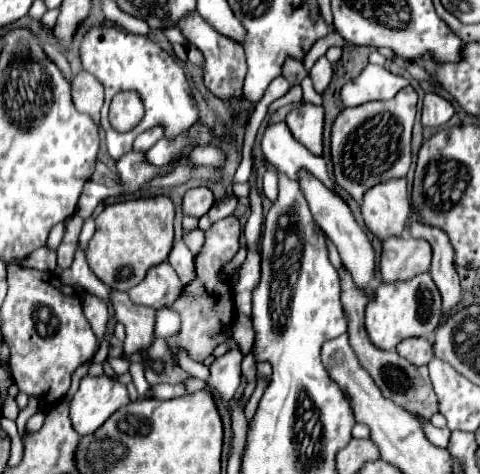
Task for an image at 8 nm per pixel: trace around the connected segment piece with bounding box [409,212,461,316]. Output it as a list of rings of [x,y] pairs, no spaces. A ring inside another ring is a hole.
[[[411,212],[409,230],[413,238],[423,238],[433,248],[433,262],[429,272],[443,300],[443,316],[447,316],[461,302],[461,288],[459,288],[455,264],[453,264],[453,248],[449,244],[449,238],[439,228],[419,224],[415,212]]]

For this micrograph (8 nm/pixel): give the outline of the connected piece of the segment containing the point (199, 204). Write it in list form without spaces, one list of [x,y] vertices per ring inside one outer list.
[[[197,186],[185,192],[183,196],[183,212],[191,214],[191,216],[203,216],[209,212],[209,208],[213,206],[215,196],[211,192],[211,188],[207,186]]]

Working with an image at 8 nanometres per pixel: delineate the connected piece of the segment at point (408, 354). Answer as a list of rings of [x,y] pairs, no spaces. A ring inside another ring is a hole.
[[[427,338],[401,340],[397,344],[397,352],[399,352],[399,356],[403,356],[405,360],[409,360],[411,364],[417,364],[417,366],[427,364],[433,358],[433,348]]]

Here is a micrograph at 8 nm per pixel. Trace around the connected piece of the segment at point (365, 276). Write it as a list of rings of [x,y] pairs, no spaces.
[[[299,172],[299,188],[311,208],[311,214],[313,214],[313,220],[315,224],[333,240],[333,244],[337,246],[339,254],[341,254],[341,260],[343,264],[349,268],[355,284],[359,288],[363,288],[367,292],[367,296],[373,294],[371,286],[369,286],[369,280],[373,278],[373,268],[375,268],[375,254],[373,254],[373,248],[365,236],[365,232],[357,226],[355,218],[351,216],[351,210],[347,206],[347,202],[337,196],[333,190],[329,190],[321,180],[315,180],[315,176],[311,176],[309,172]]]

